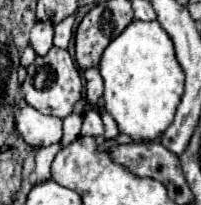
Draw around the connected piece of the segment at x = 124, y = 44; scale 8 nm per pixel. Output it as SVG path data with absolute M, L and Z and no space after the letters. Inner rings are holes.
M134 20L118 38L114 38L108 48L102 54L100 60L100 76L104 80L104 108L106 112L116 120L118 130L122 134L128 134L132 142L154 142L162 136L162 132L170 126L174 120L176 106L180 102L180 96L184 92L184 72L174 56L174 44L170 36L160 28L160 24L154 22L142 22Z

